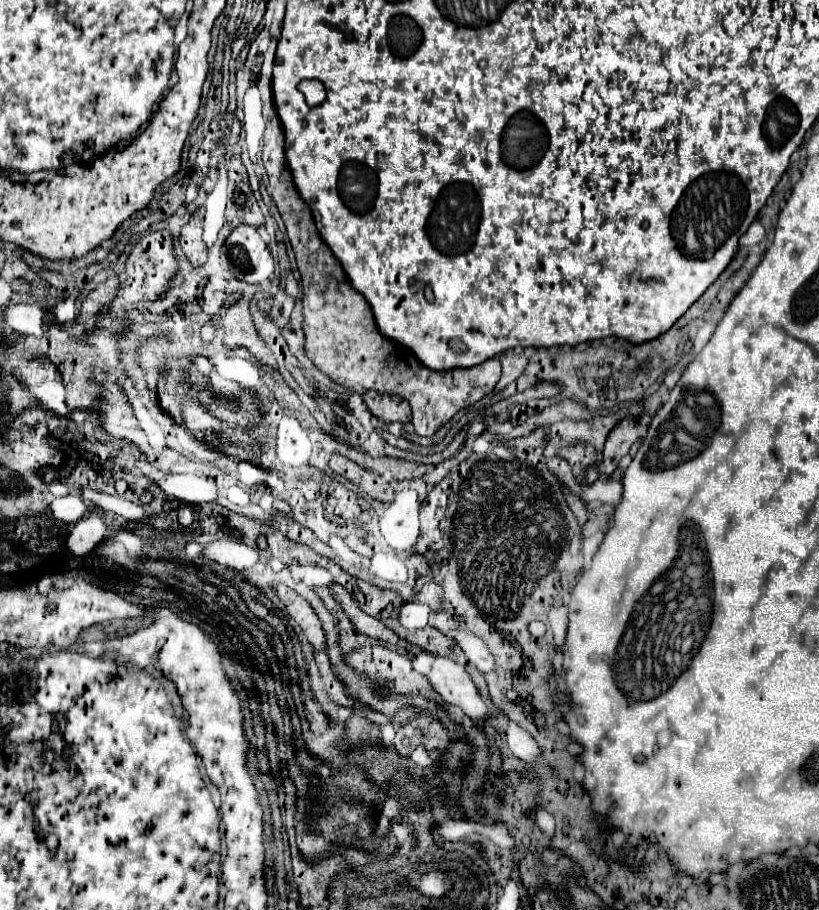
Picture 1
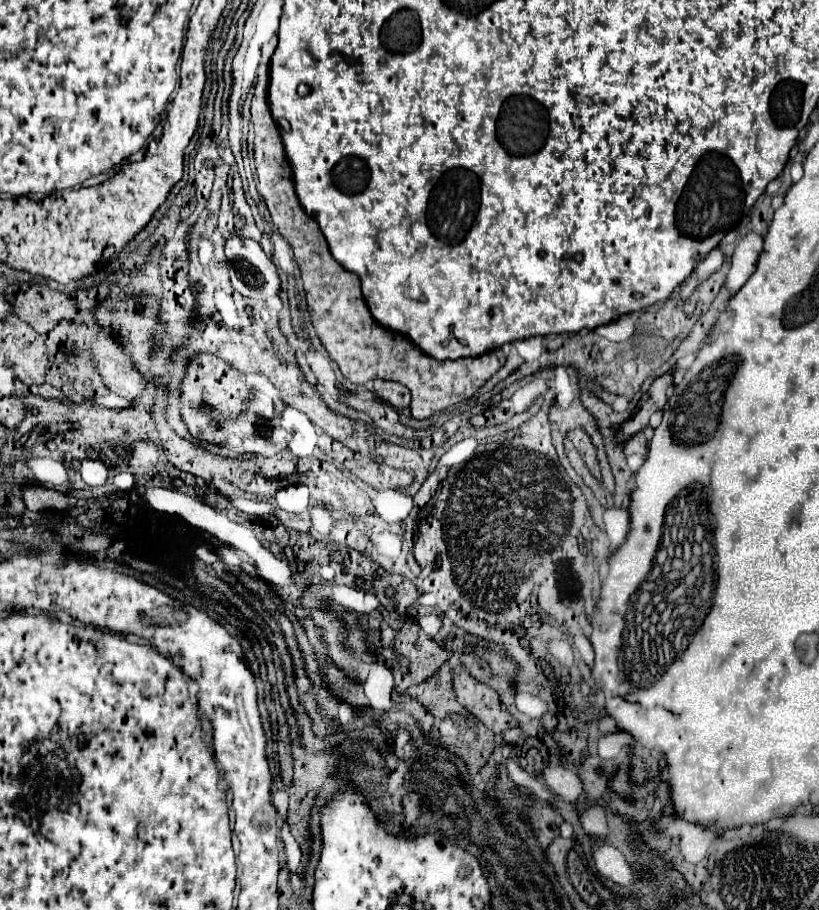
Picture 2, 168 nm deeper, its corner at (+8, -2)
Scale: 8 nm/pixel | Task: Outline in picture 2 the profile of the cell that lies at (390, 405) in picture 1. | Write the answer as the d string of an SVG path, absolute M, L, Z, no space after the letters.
M377 379L373 385L373 393L381 399L387 401L395 407L409 407L411 403L411 393L407 387L403 387L401 383L395 381L387 381L387 379Z

